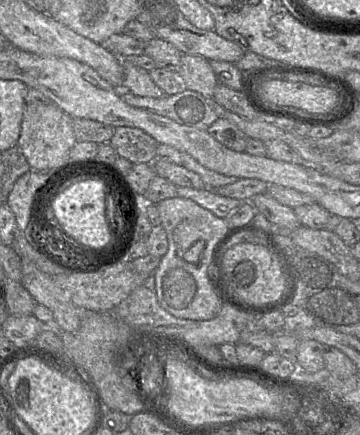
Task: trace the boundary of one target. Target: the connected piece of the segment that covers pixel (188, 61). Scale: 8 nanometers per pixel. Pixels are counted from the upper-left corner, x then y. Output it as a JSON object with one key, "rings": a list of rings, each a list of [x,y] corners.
{"rings":[[[183,55],[178,73],[187,89],[200,93],[206,99],[213,98],[218,81],[209,60],[198,55]]]}

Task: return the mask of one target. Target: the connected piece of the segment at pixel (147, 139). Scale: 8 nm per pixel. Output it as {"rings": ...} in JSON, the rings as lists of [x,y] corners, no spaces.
{"rings":[[[114,127],[114,135],[109,143],[117,156],[133,164],[152,164],[156,159],[158,143],[139,128]]]}

